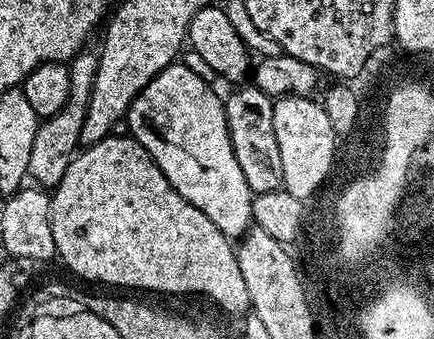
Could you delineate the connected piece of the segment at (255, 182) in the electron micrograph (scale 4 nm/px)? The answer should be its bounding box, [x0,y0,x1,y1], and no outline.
[224,87,283,194]

